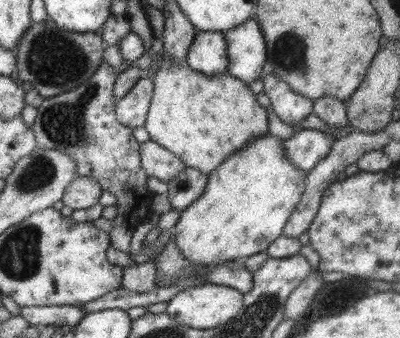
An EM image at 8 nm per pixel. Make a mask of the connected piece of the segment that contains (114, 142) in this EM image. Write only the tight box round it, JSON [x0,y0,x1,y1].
[31,62,155,264]

